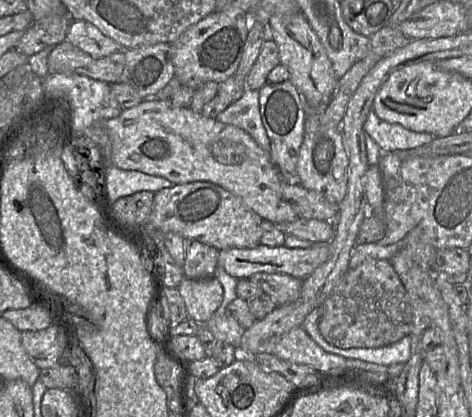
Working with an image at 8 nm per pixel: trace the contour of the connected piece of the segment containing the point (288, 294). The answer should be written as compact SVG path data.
M255 273L248 280L261 288L276 306L296 301L301 293L302 279L282 273Z

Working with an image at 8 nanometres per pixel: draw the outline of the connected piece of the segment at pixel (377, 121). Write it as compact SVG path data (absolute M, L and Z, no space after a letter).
M372 108L364 129L384 153L417 148L430 143L435 138L428 132L415 132L400 124L384 121Z

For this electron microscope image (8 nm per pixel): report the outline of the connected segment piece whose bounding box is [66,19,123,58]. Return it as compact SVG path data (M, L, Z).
M75 19L69 23L66 40L92 58L109 56L123 49L91 23Z

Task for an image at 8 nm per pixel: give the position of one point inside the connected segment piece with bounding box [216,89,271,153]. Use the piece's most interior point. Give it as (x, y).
(244, 113)

